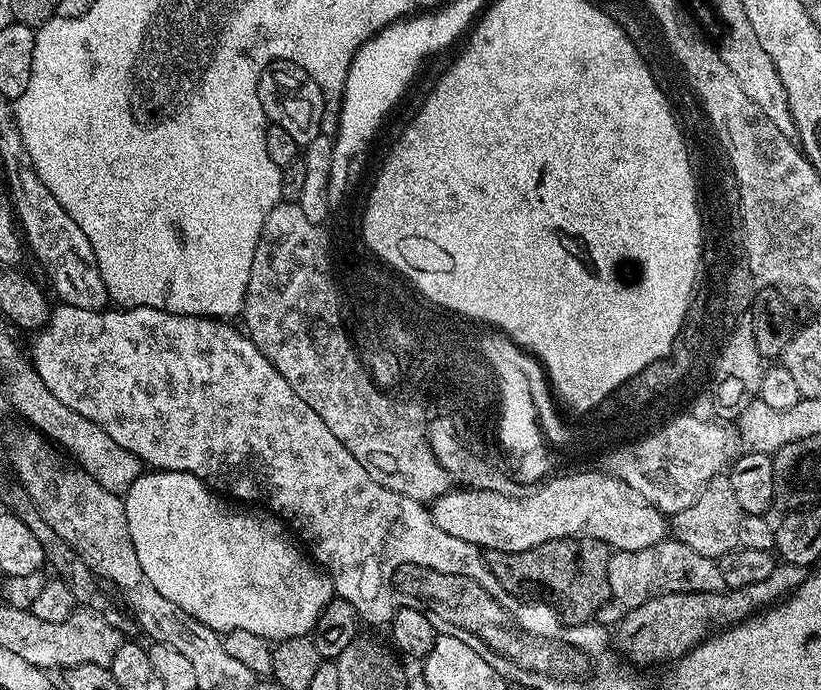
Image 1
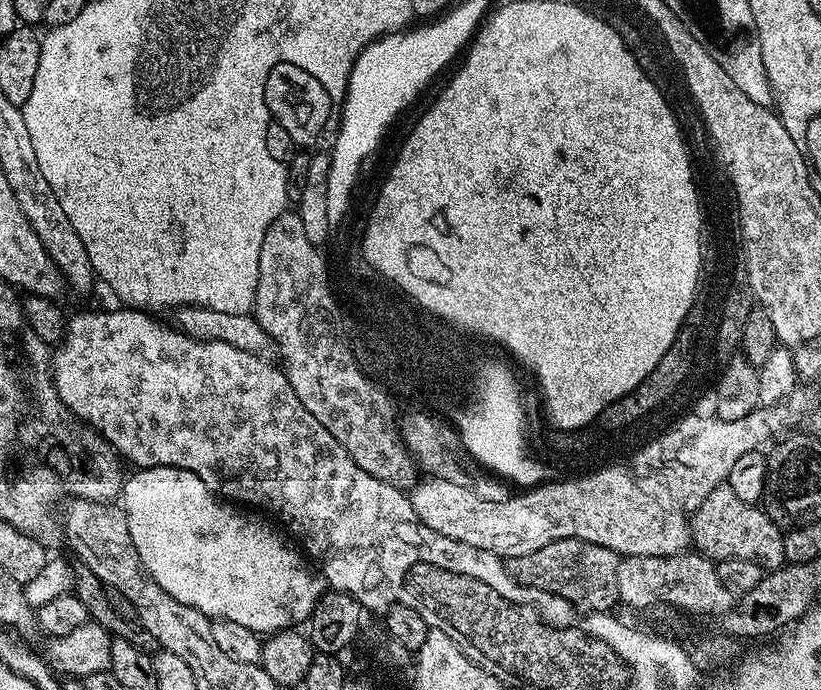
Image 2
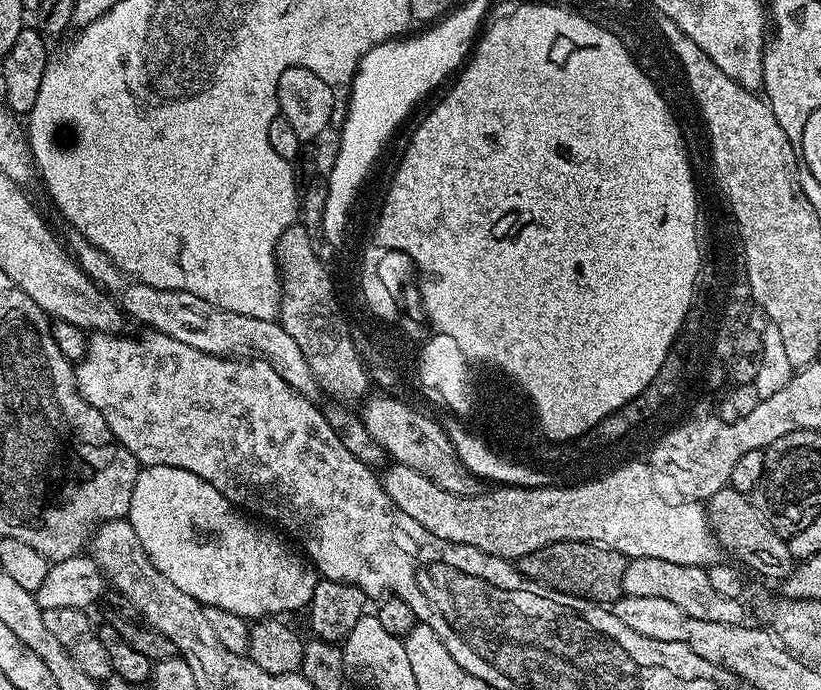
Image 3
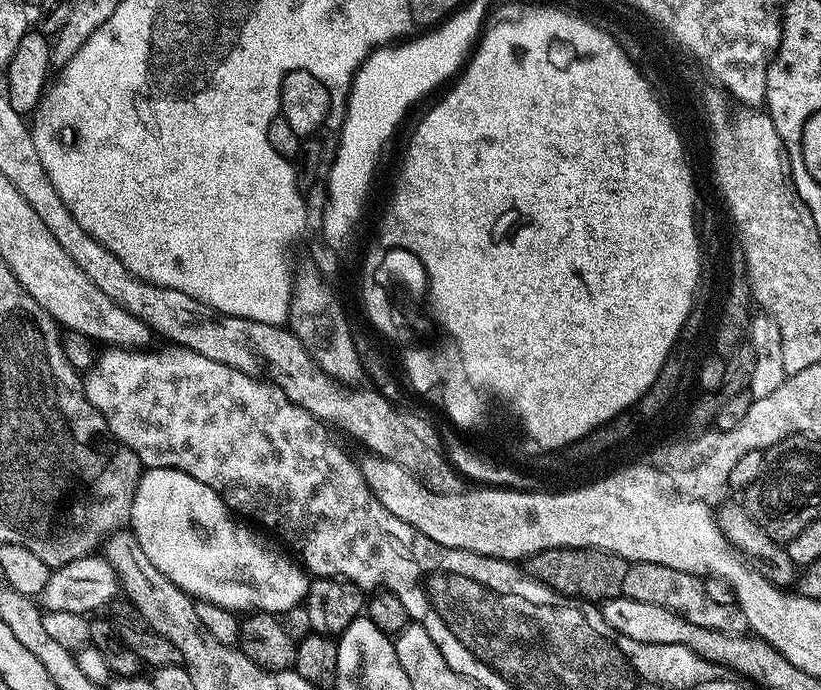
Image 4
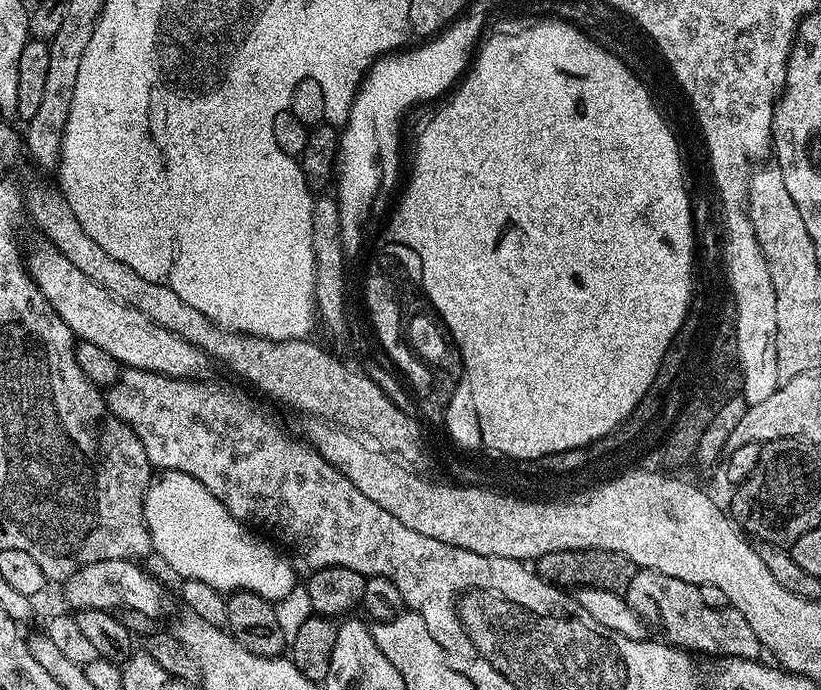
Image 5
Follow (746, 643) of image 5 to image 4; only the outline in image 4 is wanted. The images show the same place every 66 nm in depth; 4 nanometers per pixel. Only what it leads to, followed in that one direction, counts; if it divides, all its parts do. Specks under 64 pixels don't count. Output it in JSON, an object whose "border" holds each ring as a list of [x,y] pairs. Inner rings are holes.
{"border":[[[654,562],[629,563],[626,578],[622,582],[622,593],[638,602],[661,604],[663,608],[685,616],[694,626],[724,632],[728,636],[743,636],[749,631],[740,608],[735,604],[719,604],[706,598],[704,580],[701,577],[686,574],[682,570],[673,570],[670,566],[658,566]]]}

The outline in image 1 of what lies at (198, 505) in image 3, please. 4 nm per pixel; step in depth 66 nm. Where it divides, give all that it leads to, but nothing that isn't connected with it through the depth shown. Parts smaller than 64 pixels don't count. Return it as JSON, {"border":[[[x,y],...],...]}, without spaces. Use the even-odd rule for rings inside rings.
{"border":[[[148,470],[130,485],[122,499],[126,526],[130,526],[130,542],[134,542],[134,554],[138,554],[142,574],[154,582],[158,594],[170,598],[174,606],[182,606],[186,614],[216,632],[250,630],[250,634],[258,634],[269,642],[307,636],[322,610],[334,599],[331,578],[297,543],[280,517],[267,510],[241,506],[217,494],[197,476]]]}

